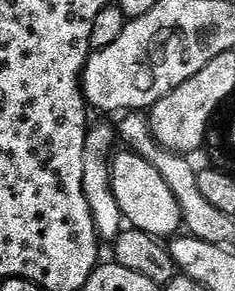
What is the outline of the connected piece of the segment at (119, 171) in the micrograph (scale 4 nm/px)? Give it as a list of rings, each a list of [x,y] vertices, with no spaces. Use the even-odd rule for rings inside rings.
[[[115,152],[110,162],[110,182],[116,203],[120,203],[122,216],[133,228],[148,231],[159,239],[173,238],[183,228],[182,212],[180,203],[176,203],[176,195],[172,195],[168,183],[164,183],[164,175],[160,175],[160,171],[156,171],[156,167],[152,167],[152,163],[148,163],[148,159],[139,153]]]

